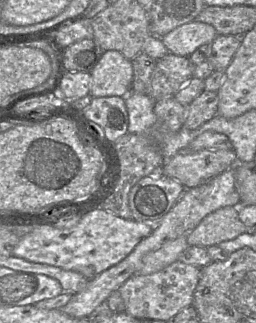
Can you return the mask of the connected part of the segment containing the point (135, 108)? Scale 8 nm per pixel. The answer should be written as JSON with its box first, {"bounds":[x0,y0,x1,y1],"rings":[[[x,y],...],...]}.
{"bounds":[123,92,155,133],"rings":[[[130,92],[126,97],[123,98],[125,100],[128,113],[129,133],[142,133],[155,124],[155,100],[153,100],[149,95]]]}

